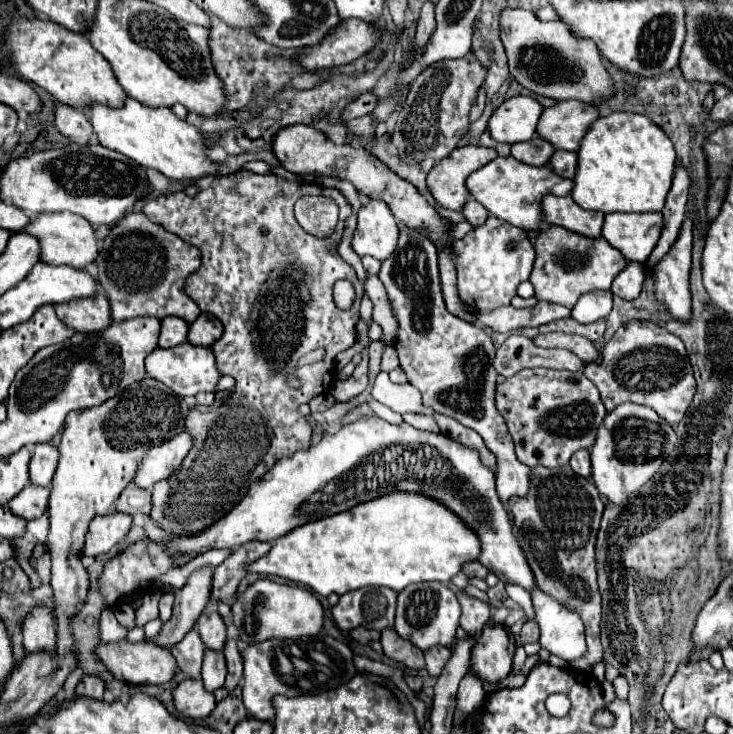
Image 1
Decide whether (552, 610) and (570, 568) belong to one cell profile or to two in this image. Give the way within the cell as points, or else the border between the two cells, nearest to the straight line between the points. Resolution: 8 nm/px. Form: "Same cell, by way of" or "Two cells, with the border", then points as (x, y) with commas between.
Two cells, with the border (537, 588), (540, 588), (552, 599), (558, 600), (558, 603), (566, 606), (569, 610), (578, 612), (585, 627), (586, 654)

